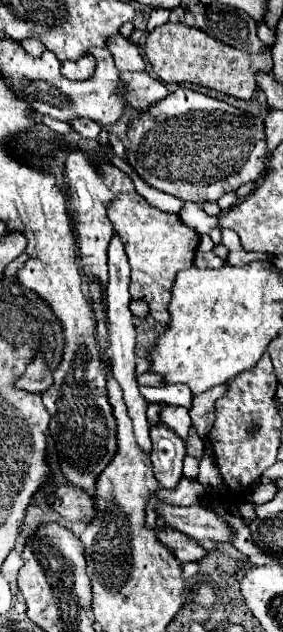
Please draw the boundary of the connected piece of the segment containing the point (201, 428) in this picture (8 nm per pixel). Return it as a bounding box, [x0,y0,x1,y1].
[190,386,228,438]

